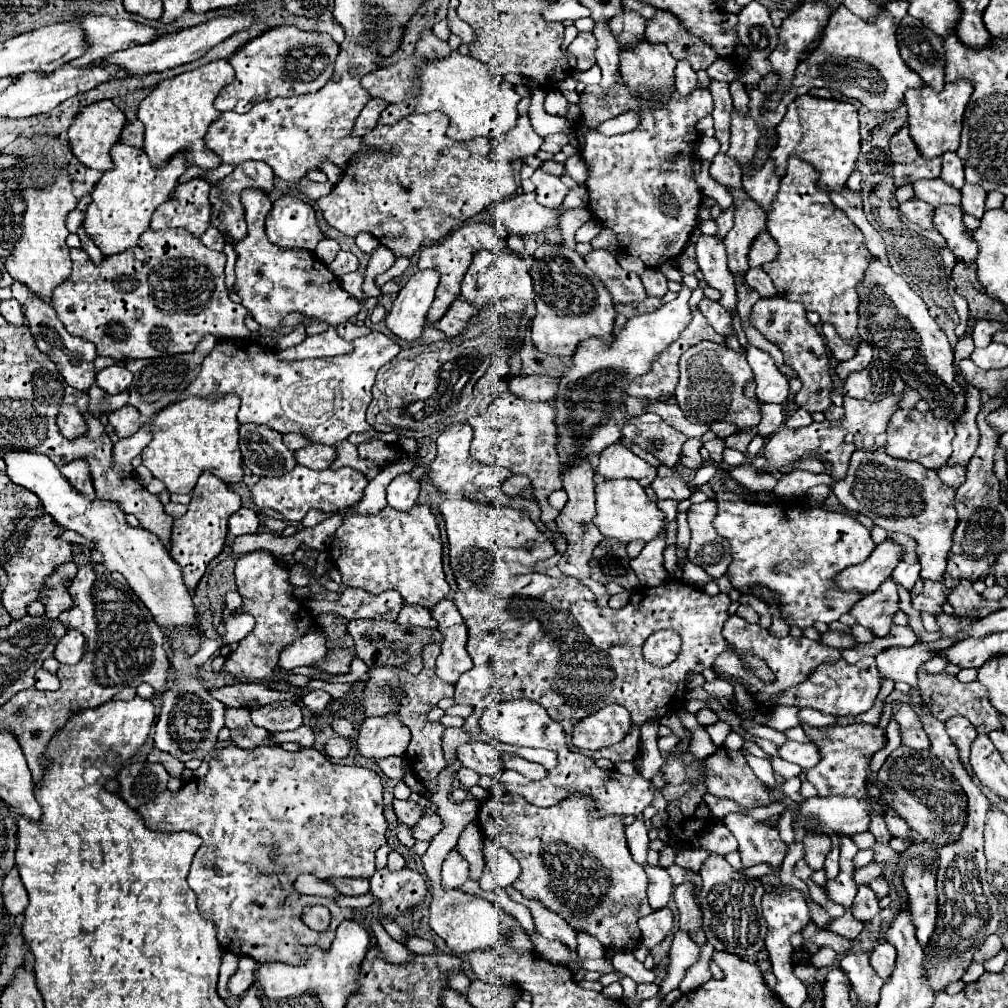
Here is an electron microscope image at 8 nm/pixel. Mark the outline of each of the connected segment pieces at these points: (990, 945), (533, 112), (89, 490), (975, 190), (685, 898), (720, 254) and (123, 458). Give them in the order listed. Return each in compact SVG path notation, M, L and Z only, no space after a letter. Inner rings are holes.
M992 934L992 936L988 936L986 938L986 942L978 948L978 952L974 954L974 962L986 962L986 960L990 960L992 956L996 956L998 952L1002 950L1002 940L996 936L996 934Z
M541 88L532 90L532 104L530 104L530 122L534 126L534 130L544 138L548 134L556 134L556 132L564 132L570 134L574 132L574 122L566 120L566 118L558 118L558 116L550 116L544 110L544 100L547 92Z
M74 460L68 466L62 466L60 472L74 486L76 492L86 496L88 500L96 498L96 492L94 492L92 482L90 482L90 470L86 466L86 460Z
M964 184L964 188L962 188L962 210L964 210L964 214L970 214L974 218L982 218L982 214L986 212L984 200L986 200L986 192L980 186Z
M684 882L674 890L674 902L680 912L680 930L686 934L694 934L702 926L702 912L692 896L692 888L694 884Z
M700 236L696 240L696 256L698 256L698 268L704 274L704 280L708 286L720 290L722 298L718 300L730 314L736 314L736 284L734 276L728 270L726 264L726 250L720 238L716 236Z
M144 424L136 434L128 436L128 438L120 438L116 444L114 444L114 464L116 468L122 468L122 470L132 470L132 458L138 456L146 446L148 442L152 440L152 432L150 432L150 426Z

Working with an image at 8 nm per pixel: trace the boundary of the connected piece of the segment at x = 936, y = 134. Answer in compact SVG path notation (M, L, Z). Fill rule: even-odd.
M952 82L946 84L942 92L930 90L930 86L922 86L922 90L908 90L904 94L904 104L908 106L908 128L910 136L920 150L922 158L936 158L944 152L956 152L960 146L960 130L966 104L972 94L970 82Z

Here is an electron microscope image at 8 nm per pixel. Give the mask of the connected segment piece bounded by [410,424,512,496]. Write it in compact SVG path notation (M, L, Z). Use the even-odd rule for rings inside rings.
M456 424L456 426L448 428L437 439L436 458L430 464L430 468L426 470L418 464L410 474L414 474L414 478L418 478L418 480L424 474L428 474L432 484L438 490L444 490L446 494L458 494L458 496L464 496L466 492L478 492L480 488L488 488L488 486L500 486L504 482L504 478L512 476L510 470L504 470L498 466L486 466L478 460L472 460L470 452L468 452L470 440L472 440L472 426L470 424Z

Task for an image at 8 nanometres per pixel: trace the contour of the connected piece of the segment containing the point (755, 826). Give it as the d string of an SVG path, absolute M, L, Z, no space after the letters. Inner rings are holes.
M728 814L724 818L724 826L738 840L738 852L746 868L756 864L770 864L776 870L776 874L780 872L788 848L780 840L778 828L772 828L742 814Z

